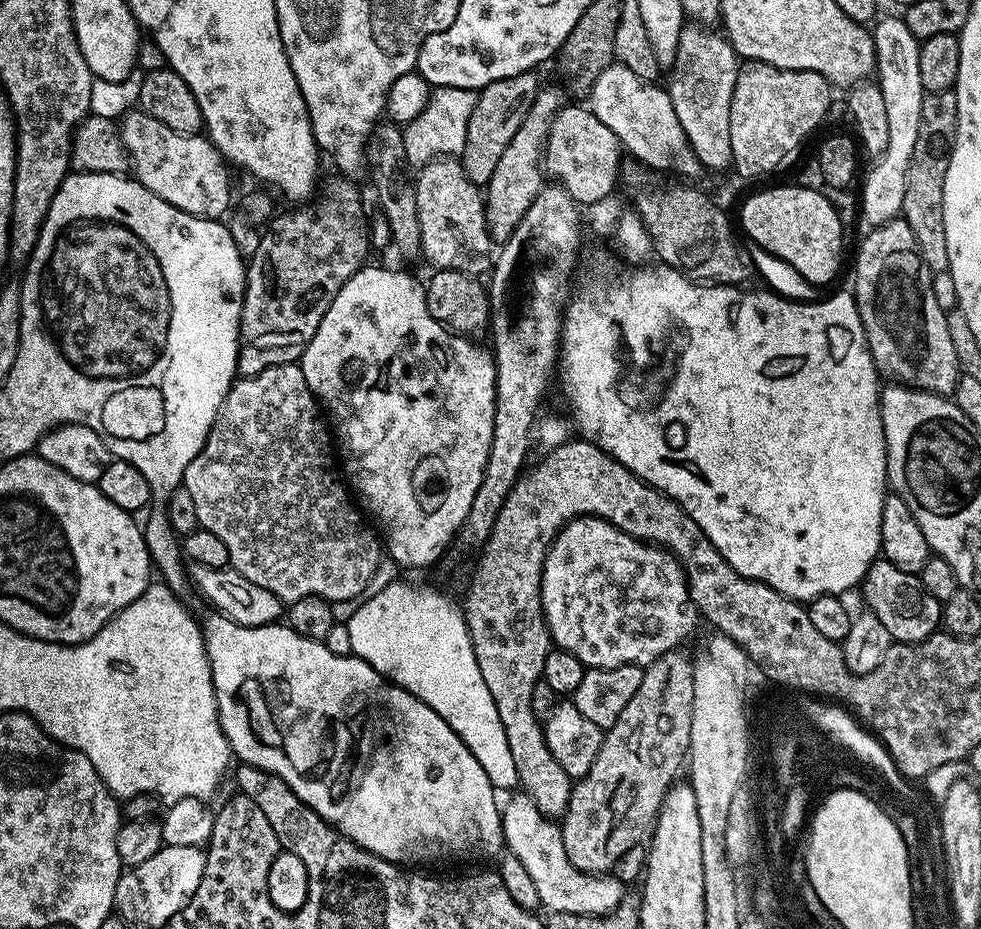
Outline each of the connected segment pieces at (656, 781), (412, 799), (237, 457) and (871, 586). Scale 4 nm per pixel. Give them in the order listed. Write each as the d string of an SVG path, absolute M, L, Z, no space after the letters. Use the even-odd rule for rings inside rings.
M673 650L647 665L642 686L638 686L634 698L626 702L626 710L618 714L618 722L606 729L598 758L594 758L594 766L590 766L581 780L573 783L572 797L564 811L560 833L566 846L566 858L578 870L593 874L611 873L618 858L622 858L630 846L641 843L651 833L664 795L673 787L677 779L675 776L682 772L688 756L690 722L694 710L693 663L693 657L688 657L684 650Z
M212 610L209 613L209 616L202 620L204 645L212 671L218 718L224 737L228 739L228 747L231 748L237 761L282 778L282 782L286 782L286 786L290 786L290 790L294 790L294 794L298 794L298 798L306 806L314 809L327 824L339 830L347 840L353 840L359 848L364 848L370 854L391 864L401 866L464 864L468 856L481 856L484 860L492 860L499 854L500 848L502 852L505 847L504 830L502 808L498 800L496 804L497 789L493 788L490 778L486 778L486 770L478 766L478 758L474 758L474 754L470 754L468 747L462 743L460 735L437 712L430 710L426 702L414 698L414 694L379 676L361 656L330 654L330 650L323 642L302 638L302 634L288 627L287 623L242 626L226 618L221 612Z
M299 363L270 366L257 376L233 383L208 440L194 462L186 466L182 487L190 490L200 527L218 534L230 550L234 571L250 578L254 586L270 590L285 605L307 596L320 596L329 602L355 601L365 595L364 587L380 568L381 541L342 479L333 433L315 394L306 386L306 374L302 374Z
M877 558L864 575L862 585L867 611L872 612L897 644L921 644L942 624L942 604L926 590L915 572L898 570L889 560Z

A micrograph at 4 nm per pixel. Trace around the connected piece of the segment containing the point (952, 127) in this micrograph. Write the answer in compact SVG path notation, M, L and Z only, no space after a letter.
M955 91L930 92L922 98L922 122L918 126L918 142L910 154L910 170L906 170L906 198L902 198L902 218L914 230L920 257L929 272L947 272L950 250L946 250L946 226L942 218L942 198L946 170L950 166L952 145L956 142L958 102Z

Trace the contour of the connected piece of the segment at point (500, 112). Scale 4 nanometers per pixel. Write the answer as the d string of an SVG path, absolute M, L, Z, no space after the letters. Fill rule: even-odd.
M535 71L514 74L514 78L495 80L479 89L474 114L470 114L470 126L466 128L466 146L462 153L465 172L476 185L487 185L506 146L510 146L510 138L514 138L518 126L522 126L522 118L526 118L534 98L540 93L542 81L536 75Z

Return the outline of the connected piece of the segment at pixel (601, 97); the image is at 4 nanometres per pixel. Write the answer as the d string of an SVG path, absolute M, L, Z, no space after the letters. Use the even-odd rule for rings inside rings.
M613 63L599 74L590 91L590 107L602 122L620 139L621 149L648 168L673 168L684 176L696 176L702 166L674 114L674 102L659 83L638 78L626 66Z

